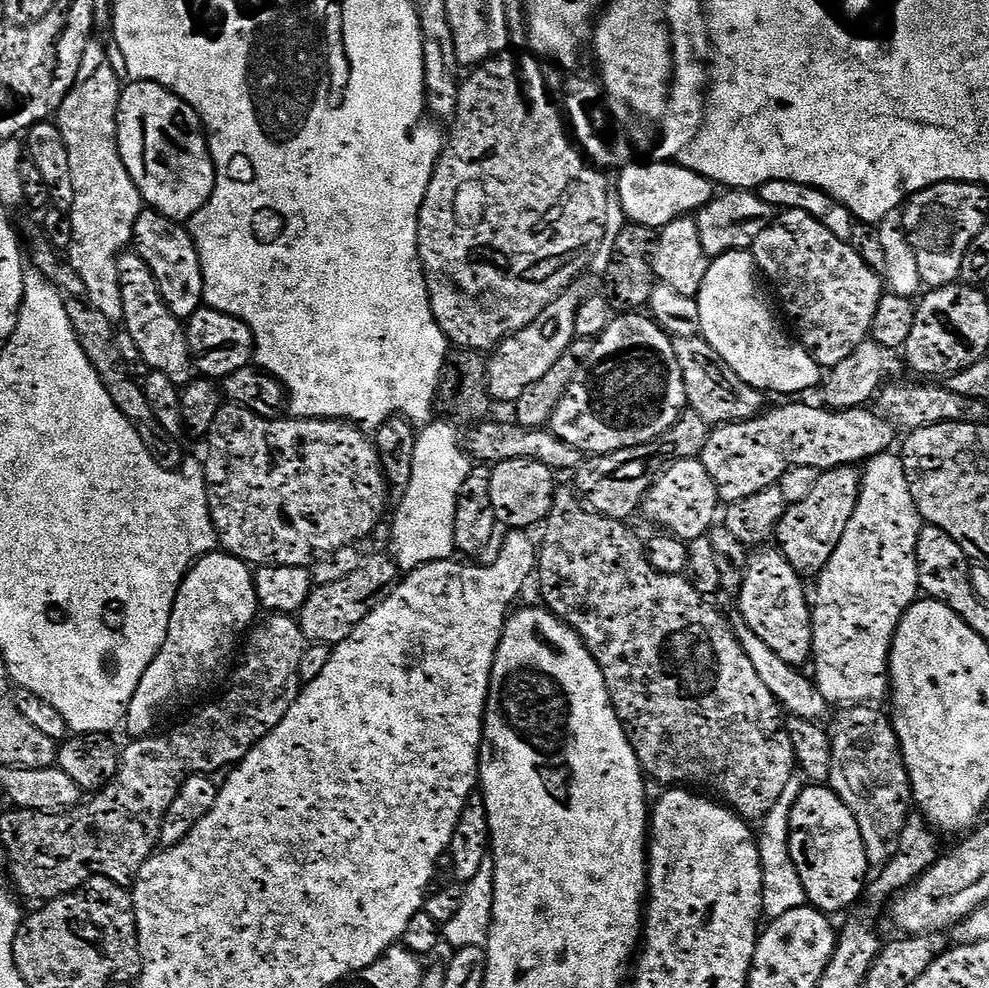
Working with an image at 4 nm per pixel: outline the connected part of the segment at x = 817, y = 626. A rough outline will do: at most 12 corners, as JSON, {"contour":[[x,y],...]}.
{"contour":[[904,463],[863,465],[820,573],[816,689],[876,706],[920,592]]}

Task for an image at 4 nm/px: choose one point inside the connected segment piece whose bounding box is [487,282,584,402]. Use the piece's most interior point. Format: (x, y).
(517, 363)

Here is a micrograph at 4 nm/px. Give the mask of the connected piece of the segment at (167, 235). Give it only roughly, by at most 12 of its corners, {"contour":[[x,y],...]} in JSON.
{"contour":[[136,219],[134,251],[175,316],[202,307],[200,259],[187,227]]}

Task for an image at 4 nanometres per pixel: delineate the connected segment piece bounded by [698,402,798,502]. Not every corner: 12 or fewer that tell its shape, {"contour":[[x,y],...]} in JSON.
{"contour":[[792,402],[713,427],[698,457],[721,501],[788,472],[779,434]]}

